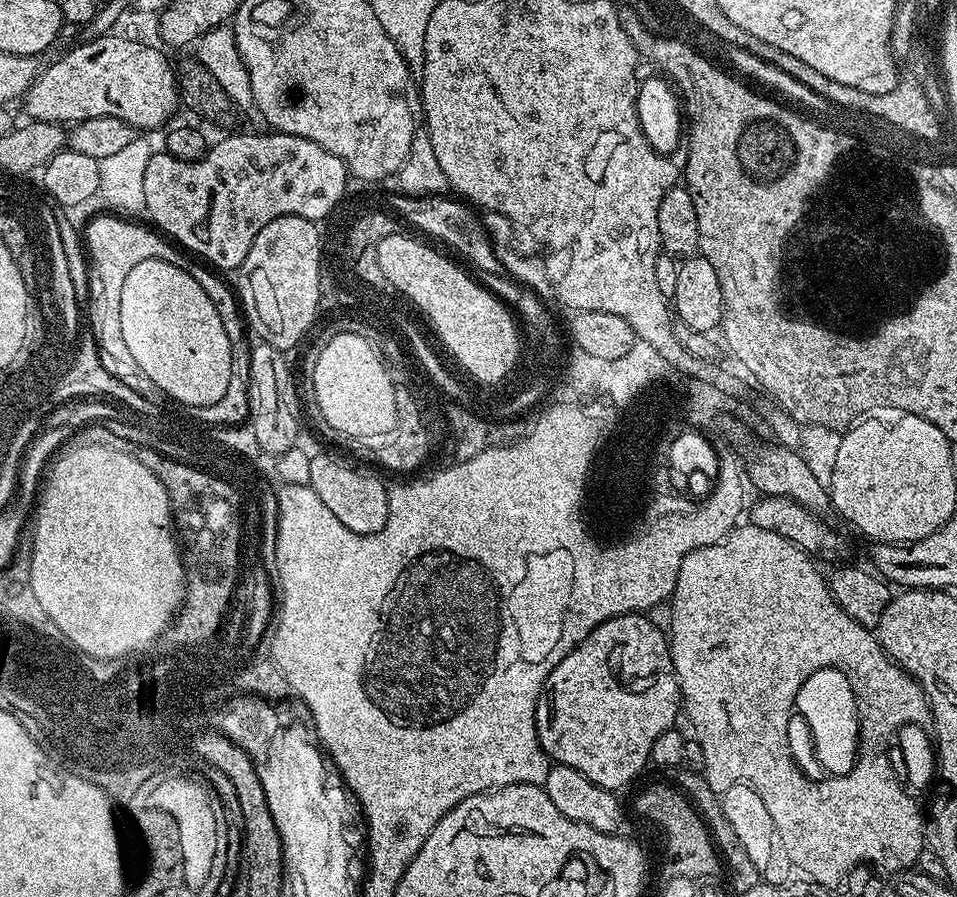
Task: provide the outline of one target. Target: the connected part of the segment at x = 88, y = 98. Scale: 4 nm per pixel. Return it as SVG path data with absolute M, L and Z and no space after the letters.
M111 34L102 36L96 41L80 42L72 47L76 46L77 48L72 48L69 52L65 51L57 60L51 61L23 96L22 105L24 104L32 120L58 124L69 122L68 120L79 122L105 116L122 118L122 122L137 130L160 127L163 129L169 123L167 120L175 114L180 104L180 89L173 61L168 61L159 47L151 48Z

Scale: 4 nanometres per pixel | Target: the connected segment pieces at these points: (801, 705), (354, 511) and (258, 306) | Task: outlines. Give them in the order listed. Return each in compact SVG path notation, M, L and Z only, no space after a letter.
M823 668L807 678L798 690L795 711L808 724L819 764L831 777L848 776L859 755L859 704L854 698L849 680L836 668Z
M317 451L309 462L312 470L312 484L316 484L316 492L320 492L322 503L328 504L330 514L346 526L346 530L354 530L354 534L369 536L386 526L388 517L388 489L372 472L351 464L344 456L336 452Z
M274 218L274 222L258 230L250 254L246 254L238 269L239 275L244 275L240 292L238 288L238 300L247 327L251 331L253 328L263 343L281 350L296 348L296 338L312 318L316 304L316 264L322 251L322 239L316 228L319 227L306 218Z

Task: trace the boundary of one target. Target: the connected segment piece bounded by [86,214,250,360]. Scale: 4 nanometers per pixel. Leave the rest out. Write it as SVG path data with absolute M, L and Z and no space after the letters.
M116 214L107 215L89 222L88 250L86 246L87 255L93 256L90 264L92 268L96 267L96 274L94 270L95 279L96 276L100 279L100 288L104 291L104 297L100 300L100 308L104 311L104 321L100 324L101 333L99 332L99 335L101 337L103 337L102 335L109 336L109 340L114 342L117 349L124 345L124 336L120 336L120 280L124 280L124 272L128 272L128 268L132 268L138 263L144 263L144 256L168 256L168 260L176 260L176 264L185 264L188 260L188 268L192 268L192 276L197 276L204 288L207 288L208 293L211 293L212 299L218 302L220 314L223 317L222 322L228 330L228 336L234 342L234 360L248 360L250 344L244 338L246 328L242 323L242 316L238 311L238 300L233 289L231 292L216 277L219 275L215 271L207 270L207 272L203 263L189 258L179 247L173 246L163 235L157 234L151 227L148 227L149 229L143 228L142 225L136 224L140 222L133 222L131 219L121 218Z

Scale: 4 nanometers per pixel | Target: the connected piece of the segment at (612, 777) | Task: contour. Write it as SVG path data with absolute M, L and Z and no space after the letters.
M631 612L602 622L589 636L582 638L582 642L578 642L578 646L574 646L574 650L570 650L570 654L566 654L566 658L562 658L562 662L558 662L558 666L554 666L554 670L550 670L538 698L536 729L542 750L548 755L549 761L570 766L574 770L586 774L586 778L590 778L590 782L603 788L621 790L620 788L626 787L643 770L644 763L646 765L649 763L654 738L658 738L658 734L673 728L676 723L676 715L680 712L680 683L676 679L676 671L672 665L672 652L668 649L668 637L661 625L659 628L654 621L647 620L648 618L647 615Z

